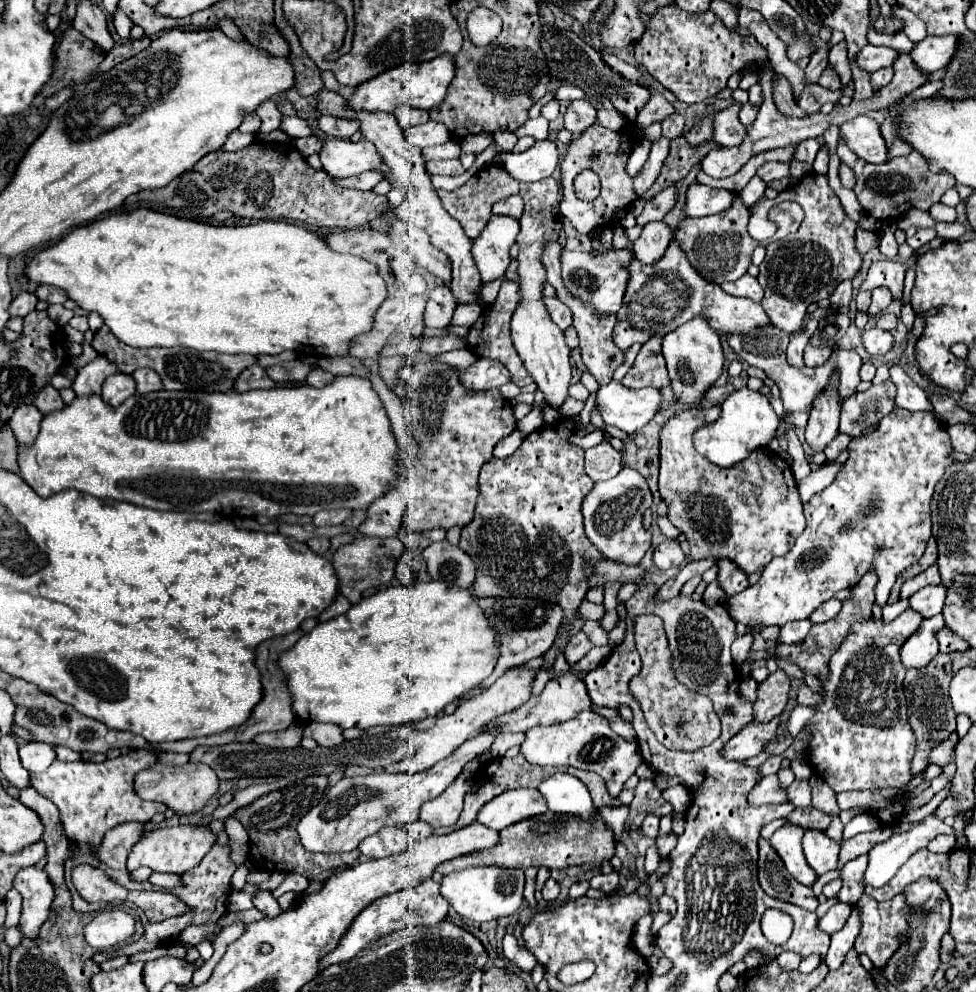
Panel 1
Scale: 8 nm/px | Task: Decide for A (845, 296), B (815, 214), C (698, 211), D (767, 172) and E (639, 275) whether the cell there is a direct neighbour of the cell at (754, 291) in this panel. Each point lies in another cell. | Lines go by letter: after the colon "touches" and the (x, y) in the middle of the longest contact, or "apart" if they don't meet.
A: apart
B: touches (762, 287)
C: apart
D: apart
E: touches (738, 296)

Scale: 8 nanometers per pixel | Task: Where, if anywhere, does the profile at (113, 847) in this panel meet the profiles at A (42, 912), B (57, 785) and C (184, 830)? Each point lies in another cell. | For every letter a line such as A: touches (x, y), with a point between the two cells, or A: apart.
A: apart
B: touches (114, 828)
C: touches (131, 849)

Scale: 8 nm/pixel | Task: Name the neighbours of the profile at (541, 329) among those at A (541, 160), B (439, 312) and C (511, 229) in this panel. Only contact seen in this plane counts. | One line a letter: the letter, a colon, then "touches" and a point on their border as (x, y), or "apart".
A: touches (536, 181)
B: apart
C: touches (519, 230)

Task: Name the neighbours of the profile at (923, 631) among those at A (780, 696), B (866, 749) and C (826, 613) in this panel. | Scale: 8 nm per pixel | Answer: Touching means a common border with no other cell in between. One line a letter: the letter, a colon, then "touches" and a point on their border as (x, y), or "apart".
A: apart
B: touches (904, 641)
C: apart

